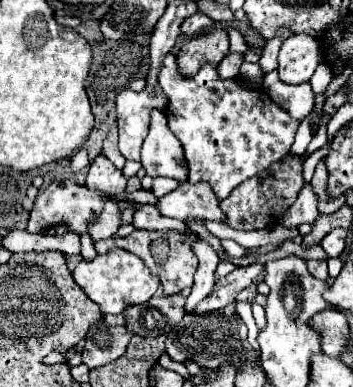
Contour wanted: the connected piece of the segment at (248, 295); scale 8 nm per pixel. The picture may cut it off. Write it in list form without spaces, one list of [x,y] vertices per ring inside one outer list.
[[[260,274],[248,288],[244,288],[238,296],[236,296],[236,300],[238,302],[248,302],[248,304],[254,304],[254,298],[256,298],[256,294],[258,294],[258,290],[256,290],[256,286],[260,284],[264,280],[264,274]]]

